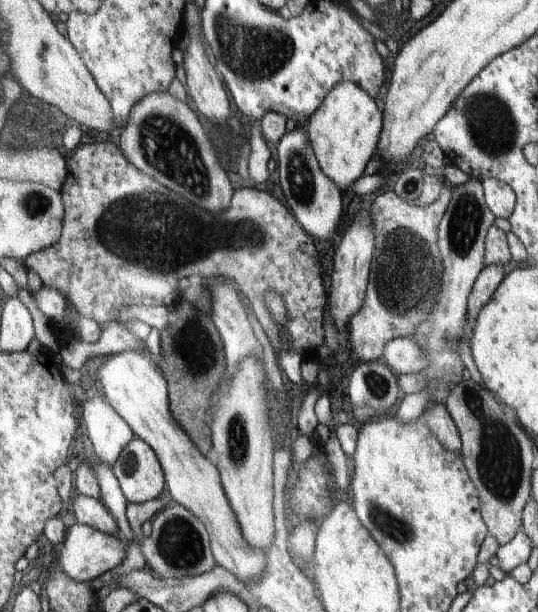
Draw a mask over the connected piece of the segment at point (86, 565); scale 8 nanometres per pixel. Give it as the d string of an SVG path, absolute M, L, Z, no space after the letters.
M75 524L66 532L64 548L58 557L63 572L77 582L90 582L105 571L114 570L126 559L129 541L118 530L117 534L102 533L88 524Z

